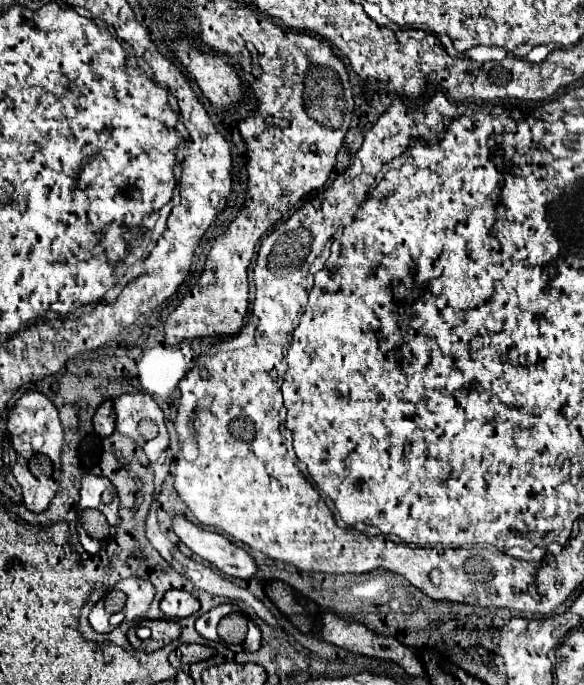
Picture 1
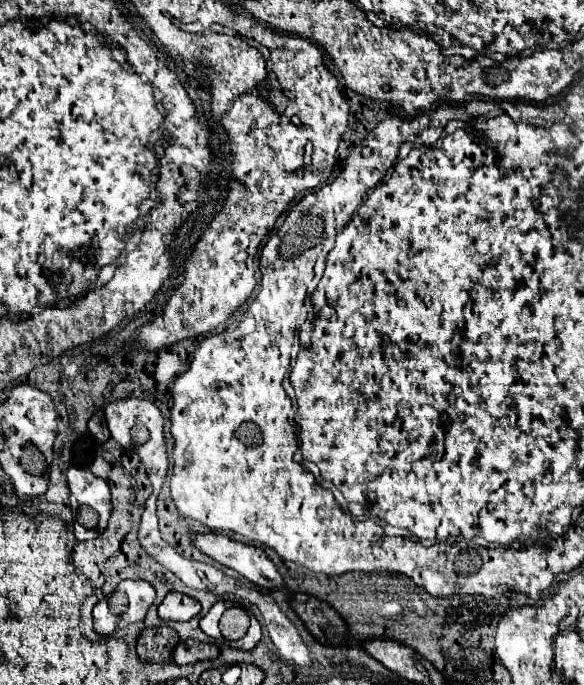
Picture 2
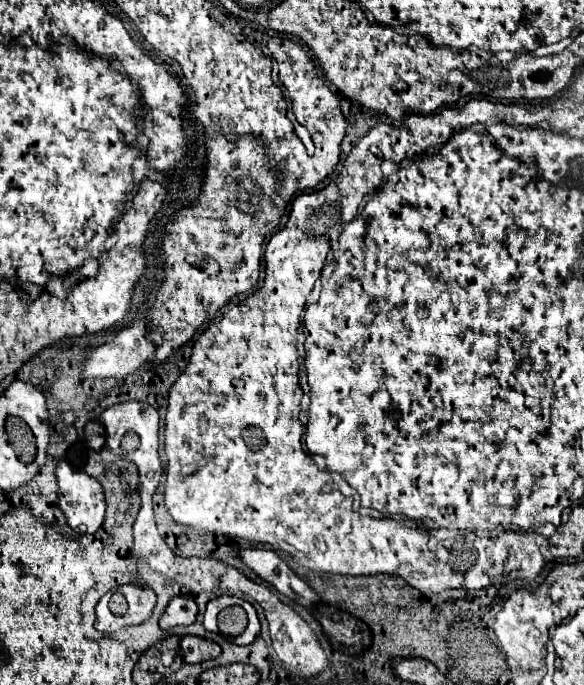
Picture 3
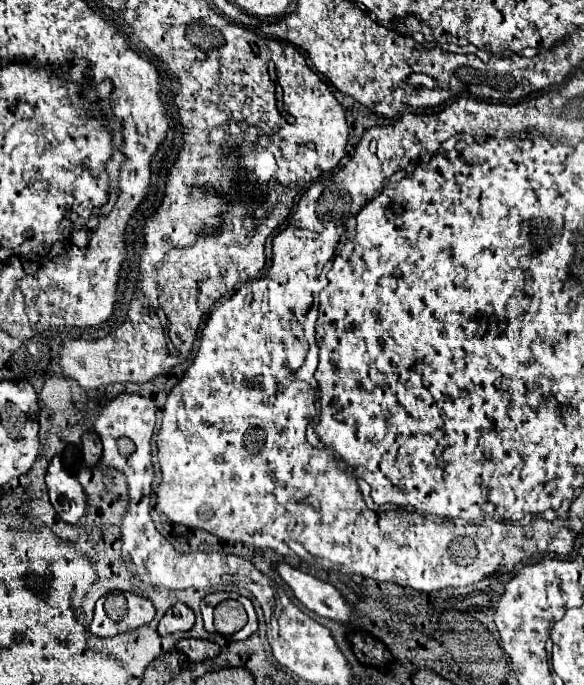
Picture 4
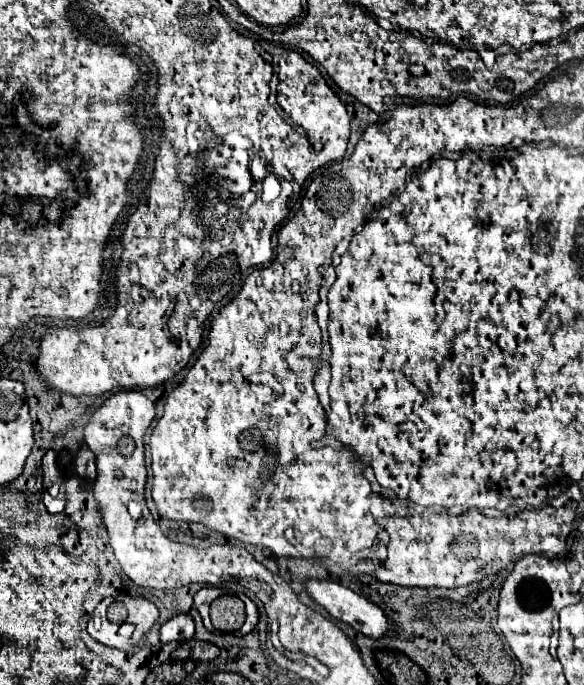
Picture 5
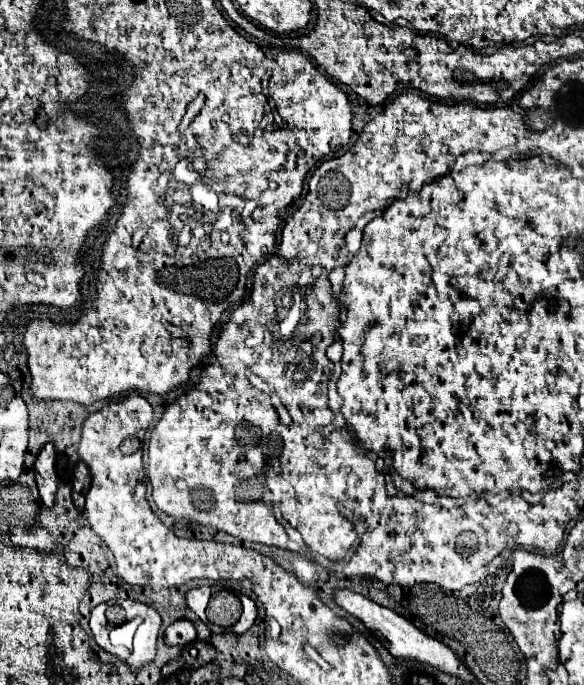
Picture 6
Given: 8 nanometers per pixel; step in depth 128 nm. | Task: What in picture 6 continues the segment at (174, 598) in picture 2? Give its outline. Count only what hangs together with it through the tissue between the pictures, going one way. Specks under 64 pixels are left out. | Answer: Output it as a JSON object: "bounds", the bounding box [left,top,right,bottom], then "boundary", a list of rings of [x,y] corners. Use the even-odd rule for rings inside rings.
{"bounds":[164,620,196,646],"boundary":[[[178,620],[170,624],[164,632],[164,642],[168,646],[186,646],[196,640],[196,630],[190,620]]]}

